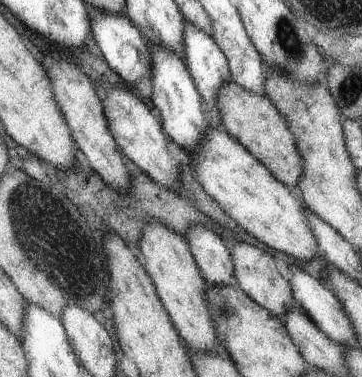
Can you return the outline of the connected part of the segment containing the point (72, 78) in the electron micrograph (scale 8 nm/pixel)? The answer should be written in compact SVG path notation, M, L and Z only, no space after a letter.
M45 55L44 72L48 75L52 85L53 97L57 107L60 107L65 121L68 123L74 143L85 163L97 172L103 181L120 194L127 194L129 190L129 171L123 163L123 154L108 130L100 92L93 89L89 79L81 75L81 71L67 61L59 59L53 61L51 55Z

